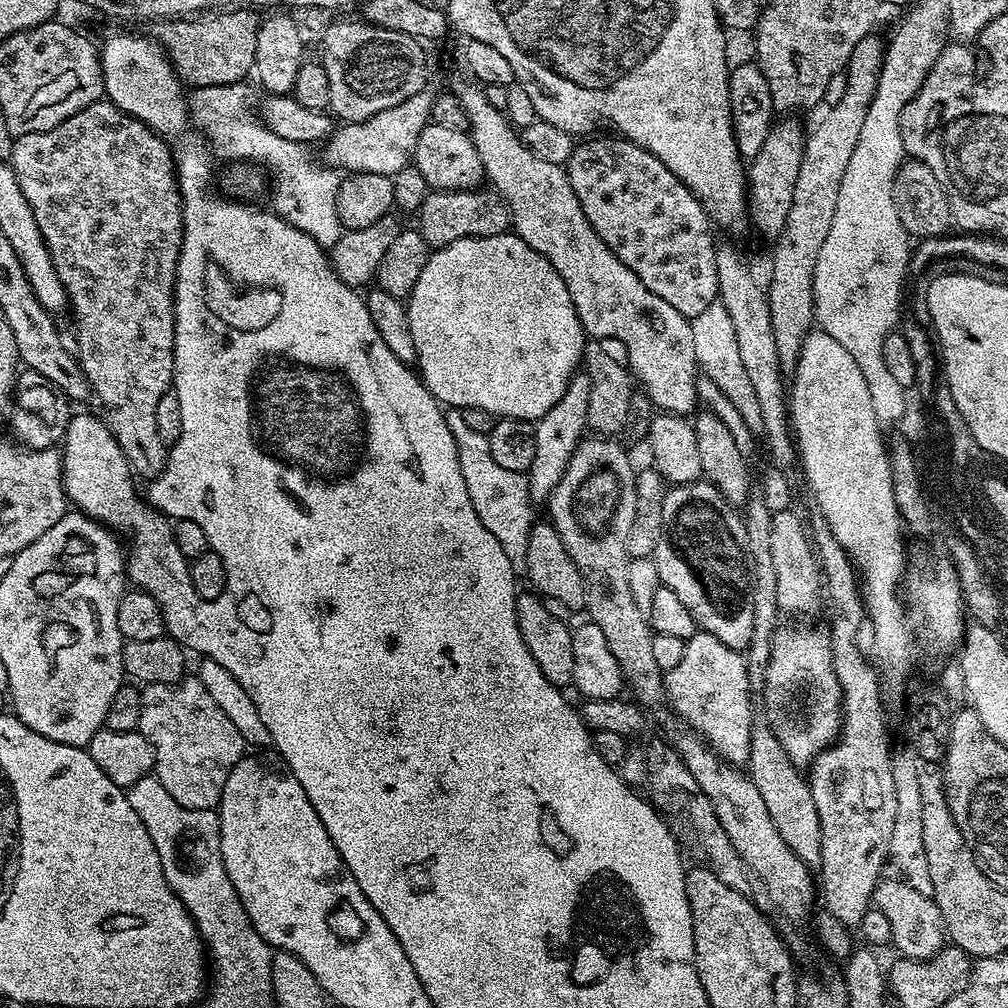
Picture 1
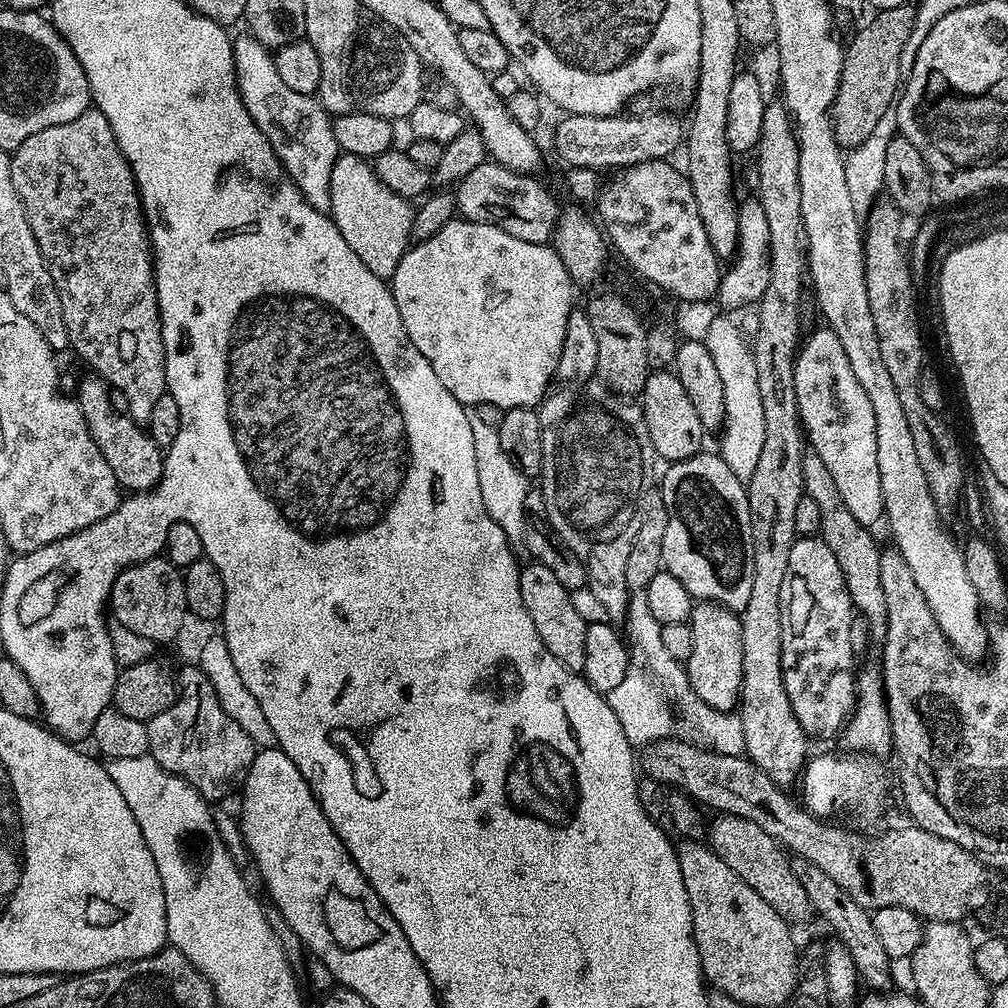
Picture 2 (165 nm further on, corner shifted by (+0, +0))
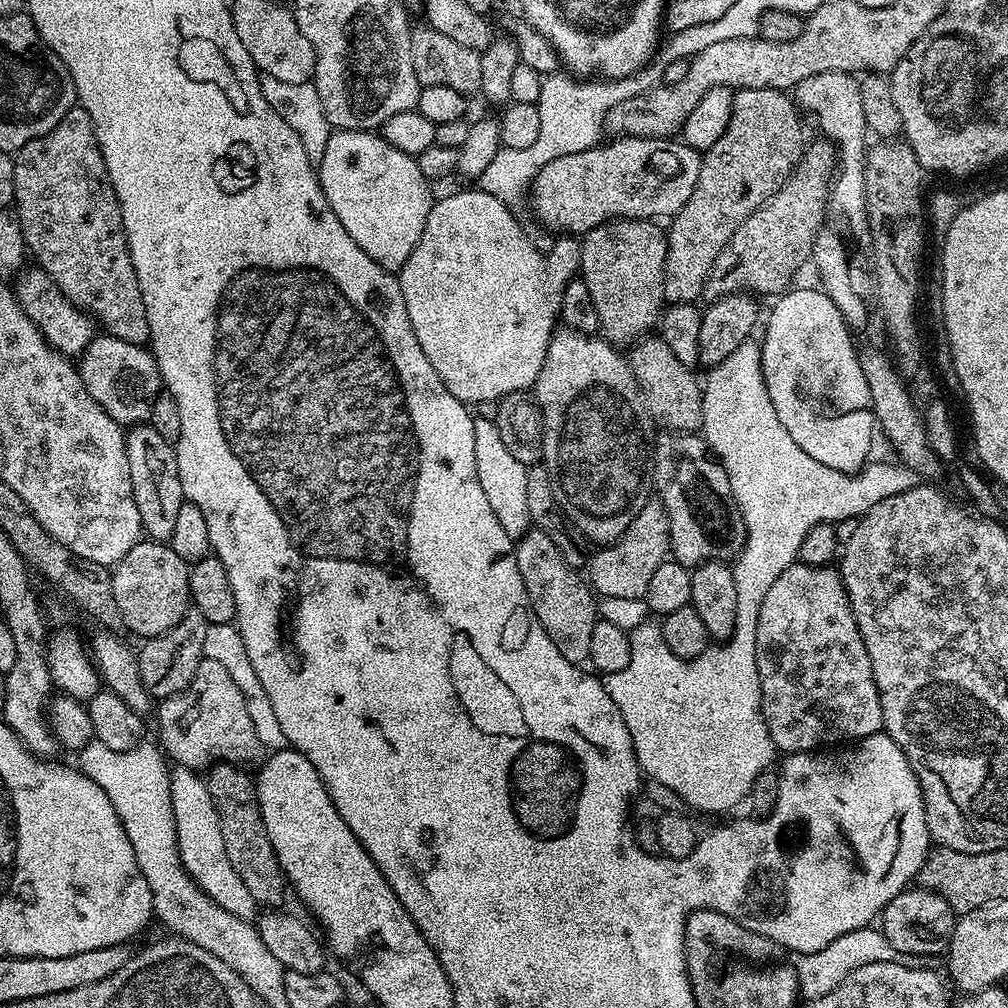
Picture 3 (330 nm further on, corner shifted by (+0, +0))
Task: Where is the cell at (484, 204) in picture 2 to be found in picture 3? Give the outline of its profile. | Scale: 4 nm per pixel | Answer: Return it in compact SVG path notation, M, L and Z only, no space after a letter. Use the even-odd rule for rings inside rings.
M621 136L611 142L613 144L601 142L590 150L556 158L542 166L540 173L533 178L530 189L532 212L546 227L560 232L556 234L583 234L615 219L655 221L660 218L656 216L672 218L693 194L701 161L697 149L676 138L651 140L641 136Z

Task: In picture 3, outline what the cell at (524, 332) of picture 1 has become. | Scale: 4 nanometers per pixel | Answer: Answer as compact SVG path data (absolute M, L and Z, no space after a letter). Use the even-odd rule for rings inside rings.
M479 190L473 192L452 192L433 203L430 214L426 218L426 230L422 230L422 238L418 246L414 246L414 254L406 258L406 262L400 267L398 279L402 298L406 306L406 314L410 318L410 326L418 338L418 346L422 346L422 354L430 358L430 366L438 374L438 378L446 386L454 398L475 405L483 400L497 400L501 396L509 396L512 392L523 392L535 385L538 374L542 370L542 362L546 358L548 343L552 341L552 334L558 324L560 303L564 287L571 282L580 271L580 240L576 238L560 238L552 248L549 256L543 256L530 241L524 237L518 221L512 217L513 209L502 203L498 198Z

